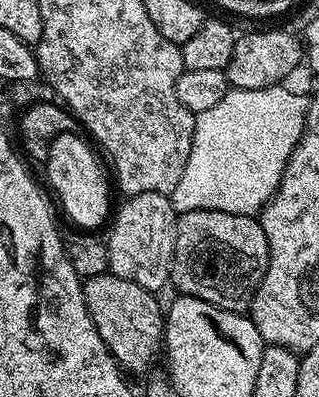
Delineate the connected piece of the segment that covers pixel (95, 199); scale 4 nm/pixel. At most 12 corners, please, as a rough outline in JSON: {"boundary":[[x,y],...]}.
{"boundary":[[60,134],[44,162],[49,187],[78,230],[111,219],[99,153]]}

